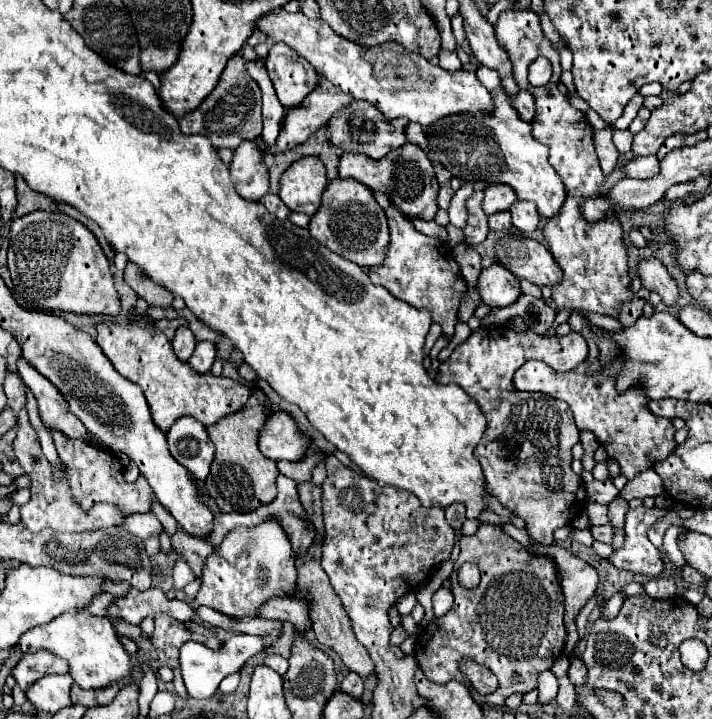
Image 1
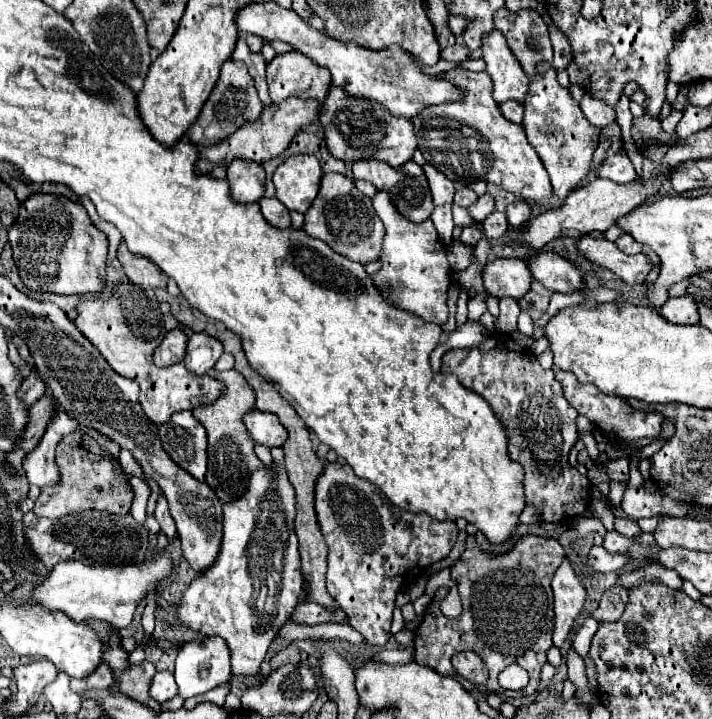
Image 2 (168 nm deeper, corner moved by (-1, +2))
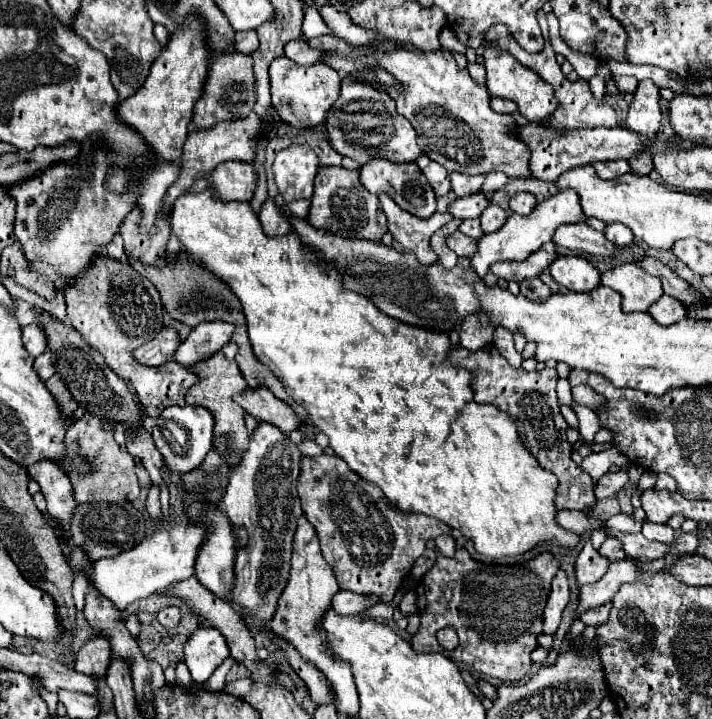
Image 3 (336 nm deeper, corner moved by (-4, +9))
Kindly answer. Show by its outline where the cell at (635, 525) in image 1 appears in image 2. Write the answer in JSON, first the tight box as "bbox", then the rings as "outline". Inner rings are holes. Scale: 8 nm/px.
{"bbox":[588,546,632,572],"outline":[[[592,546],[592,550],[588,552],[588,564],[592,566],[594,572],[618,572],[622,570],[632,558],[628,556],[628,552],[618,552],[618,554],[610,554],[606,552],[602,546]]]}

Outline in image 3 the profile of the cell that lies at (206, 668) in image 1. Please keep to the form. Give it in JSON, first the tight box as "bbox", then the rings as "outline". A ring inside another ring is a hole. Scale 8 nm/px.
{"bbox":[185,627,229,683],"outline":[[[199,627],[185,643],[185,665],[193,681],[207,683],[211,673],[229,657],[229,647],[221,633],[213,627]]]}

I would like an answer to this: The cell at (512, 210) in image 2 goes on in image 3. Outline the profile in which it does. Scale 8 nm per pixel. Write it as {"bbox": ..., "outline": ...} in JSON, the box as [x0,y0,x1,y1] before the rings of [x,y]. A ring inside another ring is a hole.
{"bbox":[509,193,537,215],"outline":[[[517,193],[517,195],[511,197],[511,201],[509,201],[511,211],[517,213],[517,215],[529,215],[535,205],[537,205],[537,199],[535,199],[531,193]]]}

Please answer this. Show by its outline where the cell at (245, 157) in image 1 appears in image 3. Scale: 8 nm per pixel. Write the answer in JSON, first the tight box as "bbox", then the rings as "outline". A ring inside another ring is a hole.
{"bbox":[209,161,255,203],"outline":[[[229,161],[221,163],[209,175],[209,189],[213,191],[215,199],[225,203],[229,201],[251,201],[255,191],[255,169],[249,163]]]}

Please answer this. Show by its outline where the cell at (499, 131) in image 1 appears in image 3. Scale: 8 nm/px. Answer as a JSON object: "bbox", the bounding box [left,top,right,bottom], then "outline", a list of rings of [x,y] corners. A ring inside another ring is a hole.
{"bbox":[284,5,529,177],"outline":[[[323,5],[317,7],[317,11],[321,13],[325,25],[331,29],[331,35],[337,39],[343,39],[347,45],[351,45],[353,49],[359,51],[359,57],[347,57],[341,55],[339,51],[325,51],[325,49],[315,49],[309,45],[307,37],[301,33],[301,37],[289,41],[284,46],[285,57],[289,57],[291,61],[295,61],[297,65],[315,65],[315,63],[325,63],[329,67],[333,67],[339,73],[347,73],[351,77],[357,77],[357,81],[361,83],[371,83],[373,87],[379,87],[383,91],[389,93],[389,97],[393,97],[393,101],[397,103],[397,113],[401,113],[403,117],[407,117],[411,121],[411,125],[417,131],[417,139],[419,139],[419,147],[421,151],[431,159],[437,161],[439,165],[443,165],[447,171],[459,171],[459,173],[467,173],[467,175],[481,175],[481,173],[491,173],[491,171],[501,171],[509,177],[529,177],[529,149],[527,145],[513,133],[515,131],[515,121],[511,115],[501,115],[495,113],[489,107],[489,93],[487,87],[479,87],[471,75],[467,73],[467,69],[457,69],[457,63],[453,59],[453,55],[445,49],[437,49],[437,51],[411,51],[405,47],[395,47],[395,49],[375,49],[375,45],[383,45],[387,39],[385,37],[377,37],[377,33],[361,29],[359,25],[355,25],[351,21],[351,17],[345,11],[337,11],[331,5]],[[375,69],[385,69],[389,75],[393,75],[393,79],[397,81],[397,85],[385,85],[381,81],[377,81],[377,77],[371,73]]]}

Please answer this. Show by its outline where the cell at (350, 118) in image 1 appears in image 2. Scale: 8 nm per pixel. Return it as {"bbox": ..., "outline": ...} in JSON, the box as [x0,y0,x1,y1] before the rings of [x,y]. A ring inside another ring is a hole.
{"bbox":[320,86,416,168],"outline":[[[332,86],[322,110],[324,112],[320,114],[320,124],[324,126],[326,146],[330,154],[338,160],[356,162],[364,158],[374,158],[398,168],[406,164],[416,150],[416,136],[412,122],[406,118],[390,116],[380,104],[372,100],[354,98],[346,94],[342,88]]]}

